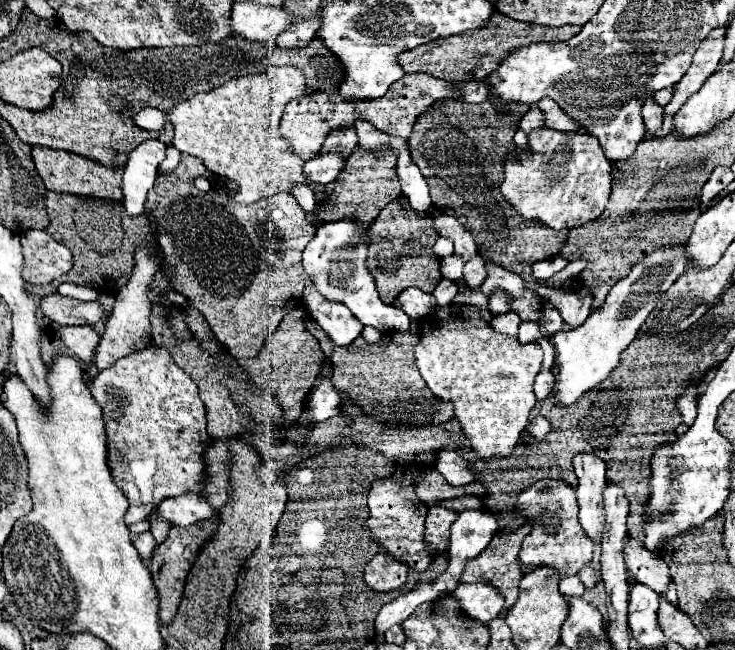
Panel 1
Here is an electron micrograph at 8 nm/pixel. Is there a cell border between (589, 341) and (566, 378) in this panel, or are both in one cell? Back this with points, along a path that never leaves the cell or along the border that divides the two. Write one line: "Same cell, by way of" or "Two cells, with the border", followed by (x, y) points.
Same cell, by way of (581, 358)

